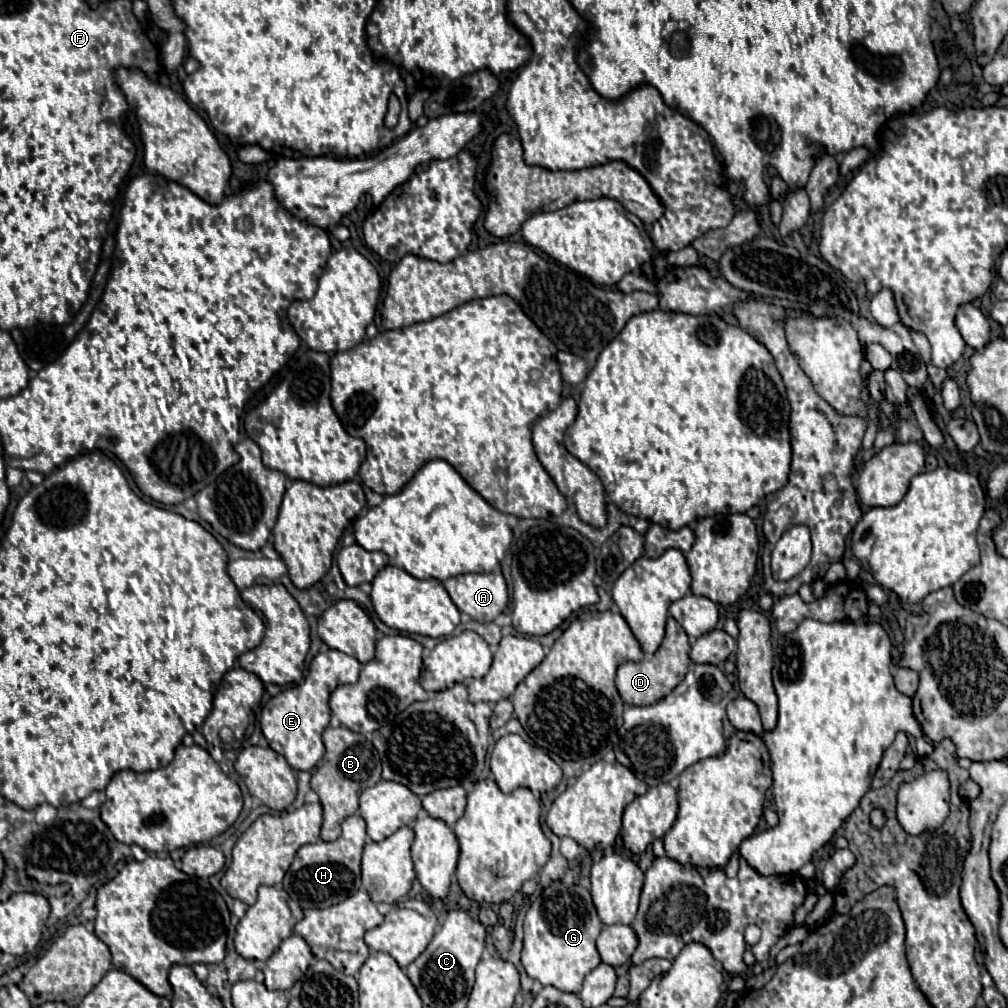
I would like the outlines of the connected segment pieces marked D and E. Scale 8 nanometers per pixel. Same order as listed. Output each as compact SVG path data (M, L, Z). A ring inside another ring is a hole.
M670 616L668 624L666 624L666 636L664 636L664 642L658 648L658 652L648 660L624 662L618 668L616 686L618 686L622 700L632 706L650 706L650 704L656 704L658 700L662 700L664 696L668 696L684 680L684 676L688 672L688 664L690 664L688 652L690 652L688 636L682 630L682 626Z
M340 650L320 652L312 660L308 676L300 684L296 684L288 690L282 690L278 696L274 696L262 708L260 726L262 726L262 732L264 732L270 748L274 752L282 754L296 772L312 770L324 756L322 732L330 724L328 698L336 686L356 684L358 676L360 676L360 668L362 668L362 664L354 656L344 654Z

